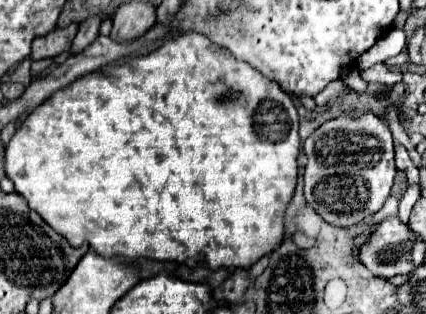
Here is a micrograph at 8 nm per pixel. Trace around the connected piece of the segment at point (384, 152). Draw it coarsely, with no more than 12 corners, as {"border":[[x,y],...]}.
{"border":[[387,122],[321,124],[303,144],[305,200],[349,228],[395,178]]}

